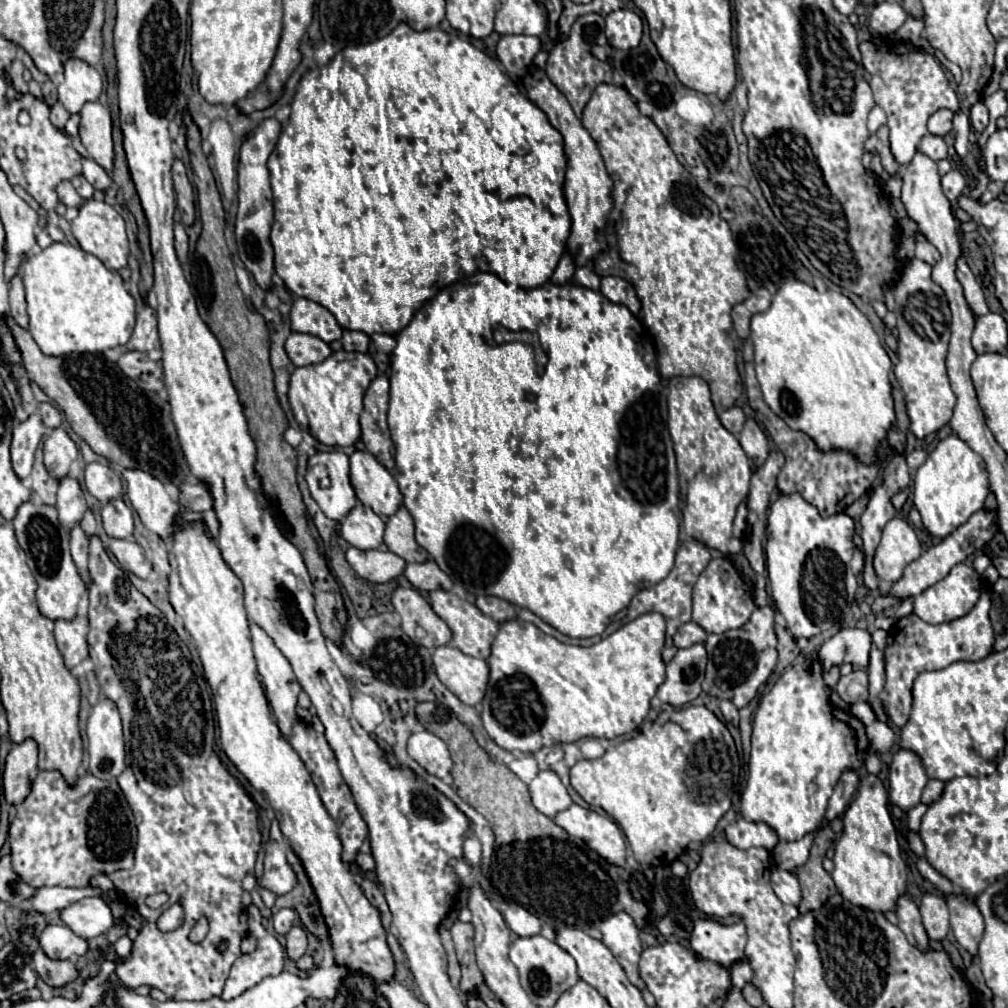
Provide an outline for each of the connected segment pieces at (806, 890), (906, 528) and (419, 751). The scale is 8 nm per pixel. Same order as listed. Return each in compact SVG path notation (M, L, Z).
M811 855L809 861L801 867L797 867L795 875L803 889L803 901L799 905L801 913L807 913L811 909L819 909L827 897L831 897L837 889L831 879L831 875L821 867L821 859L817 855Z
M893 517L881 533L881 543L873 555L873 567L881 581L893 583L901 577L903 569L921 555L921 543L913 527L901 519Z
M419 731L409 737L407 745L409 755L431 775L435 777L447 777L451 771L451 757L447 745L429 731Z

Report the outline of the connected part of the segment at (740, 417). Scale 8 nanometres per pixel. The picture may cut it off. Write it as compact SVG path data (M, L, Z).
M731 407L731 409L723 411L719 415L719 419L721 419L723 427L727 431L731 431L733 435L739 435L739 431L743 429L743 423L745 423L745 415L743 415L743 411L739 407Z

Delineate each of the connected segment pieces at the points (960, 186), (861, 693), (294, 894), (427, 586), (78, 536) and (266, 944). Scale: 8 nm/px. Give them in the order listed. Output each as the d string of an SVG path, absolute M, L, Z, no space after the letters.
M953 169L953 171L949 171L947 175L941 177L941 185L943 185L943 193L947 195L947 199L955 205L959 195L967 187L967 181L965 181L965 175L959 169Z
M857 669L857 671L841 677L837 683L837 695L847 703L867 701L867 697L869 697L869 693L867 693L867 671Z
M293 849L287 851L287 859L293 867L293 871L297 873L297 887L287 893L277 897L275 907L273 909L283 909L283 907L293 907L305 927L307 933L311 933L315 939L327 939L329 941L329 931L327 931L327 923L323 919L321 907L319 907L319 899L315 899L315 891L311 887L311 881L305 873L305 867L301 863L301 859L297 857L297 853Z
M427 559L425 563L409 563L405 567L405 577L419 591L435 591L435 589L449 591L453 587L453 581L437 567L433 559Z
M77 525L73 531L71 531L71 557L81 573L81 579L85 585L89 585L91 577L89 577L89 571L87 571L87 547L89 547L89 539L85 537L83 529Z
M249 907L249 933L257 939L257 949L249 955L241 955L229 973L221 999L239 997L243 991L255 987L261 979L279 975L285 965L285 947L271 935L263 925L259 925L257 907Z

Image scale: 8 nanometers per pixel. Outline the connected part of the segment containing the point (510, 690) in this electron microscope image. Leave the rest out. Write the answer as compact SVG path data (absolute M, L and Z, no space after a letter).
M643 613L591 647L565 645L545 635L533 623L511 619L499 625L489 663L489 687L483 699L483 727L489 737L507 751L535 753L543 745L573 743L581 737L613 739L635 731L649 713L649 701L665 679L661 649L665 643L665 619L659 613Z

